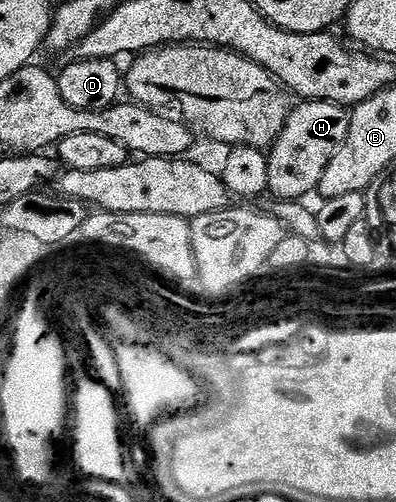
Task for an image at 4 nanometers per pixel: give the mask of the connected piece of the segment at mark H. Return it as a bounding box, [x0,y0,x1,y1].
[267,100,350,200]

